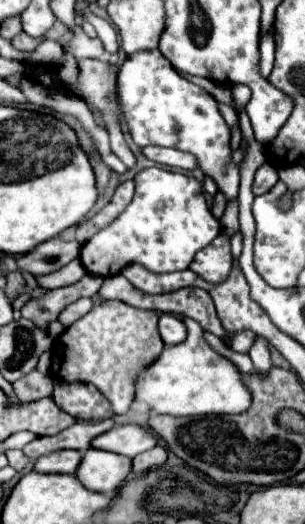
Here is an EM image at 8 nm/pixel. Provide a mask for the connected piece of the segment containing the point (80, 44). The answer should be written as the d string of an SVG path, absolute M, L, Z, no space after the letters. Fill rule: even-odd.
M80 26L74 28L74 38L64 46L76 58L102 58L106 54L102 42L98 38L88 38Z

